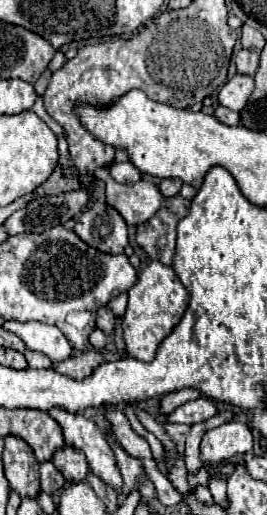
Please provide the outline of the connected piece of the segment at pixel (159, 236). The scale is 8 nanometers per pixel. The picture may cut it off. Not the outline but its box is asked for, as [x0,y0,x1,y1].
[137,195,189,265]

